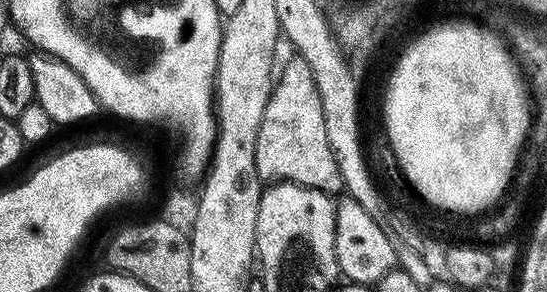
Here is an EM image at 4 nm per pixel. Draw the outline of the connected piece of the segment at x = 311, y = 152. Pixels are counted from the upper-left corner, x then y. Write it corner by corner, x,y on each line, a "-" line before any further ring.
298,55
292,58
278,74
258,127
256,170
263,181
287,180
335,193
342,180
328,143
320,95
307,62

